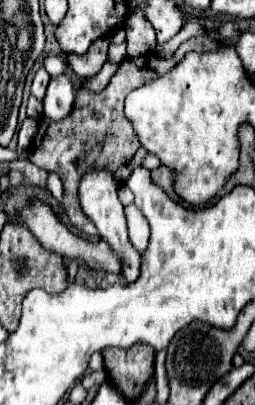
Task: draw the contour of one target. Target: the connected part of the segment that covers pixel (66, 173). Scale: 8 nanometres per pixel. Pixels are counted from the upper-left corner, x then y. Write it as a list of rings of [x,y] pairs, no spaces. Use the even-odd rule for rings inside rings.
[[[199,34],[199,36],[189,38],[185,44],[181,44],[179,50],[169,60],[159,60],[153,54],[139,56],[139,58],[125,58],[121,62],[117,74],[111,78],[111,82],[107,84],[107,88],[103,92],[89,92],[89,90],[81,88],[81,90],[77,90],[75,106],[65,120],[59,120],[59,122],[41,120],[39,122],[39,134],[35,136],[35,140],[29,148],[29,162],[37,164],[45,172],[59,174],[59,178],[63,182],[61,206],[63,206],[63,212],[67,214],[69,222],[77,230],[81,230],[89,236],[99,236],[97,228],[81,212],[79,202],[77,202],[77,186],[79,186],[79,180],[85,174],[85,170],[101,166],[101,164],[119,168],[123,164],[129,164],[135,158],[137,152],[139,152],[139,162],[147,156],[147,150],[139,144],[135,132],[131,130],[129,120],[123,114],[123,102],[125,102],[127,94],[149,82],[149,80],[139,80],[139,76],[161,76],[167,70],[171,70],[187,52],[191,52],[191,50],[213,50],[217,46],[219,46],[219,40],[213,40],[207,34]]]

